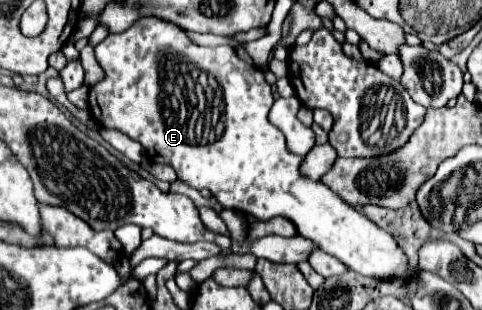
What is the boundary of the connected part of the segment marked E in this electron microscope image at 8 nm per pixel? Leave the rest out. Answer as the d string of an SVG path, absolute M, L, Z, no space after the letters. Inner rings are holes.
M146 17L124 33L108 35L94 51L100 67L106 71L106 79L90 87L92 117L102 127L118 129L138 141L152 163L170 165L178 179L188 181L194 189L210 189L224 209L254 213L260 221L272 217L290 219L302 237L310 239L356 273L370 277L400 277L402 283L414 281L416 273L406 269L406 255L392 235L342 201L322 181L312 181L300 173L304 159L288 151L284 133L268 121L274 97L264 73L242 61L234 47L196 45L176 23Z

